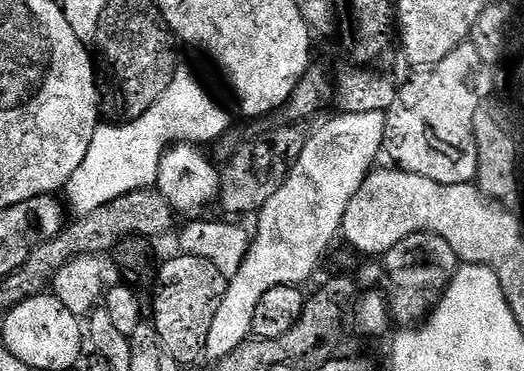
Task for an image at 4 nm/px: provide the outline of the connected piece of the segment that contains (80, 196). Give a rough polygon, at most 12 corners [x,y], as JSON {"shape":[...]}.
{"shape":[[179,62],[153,107],[103,122],[64,188],[77,216],[151,188],[230,117]]}

